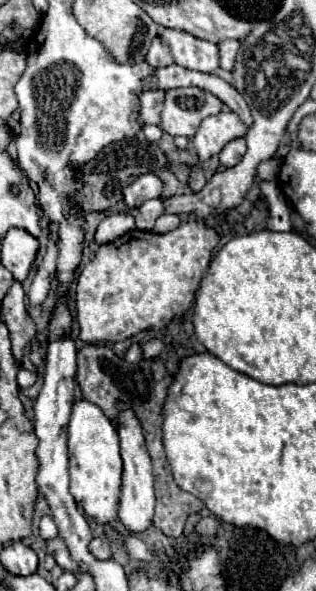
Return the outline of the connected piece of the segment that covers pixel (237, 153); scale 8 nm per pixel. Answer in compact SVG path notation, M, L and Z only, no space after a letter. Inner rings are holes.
M235 138L235 140L231 140L231 142L219 152L219 162L221 162L221 166L225 166L225 168L235 166L235 164L243 158L245 150L247 150L245 138Z

